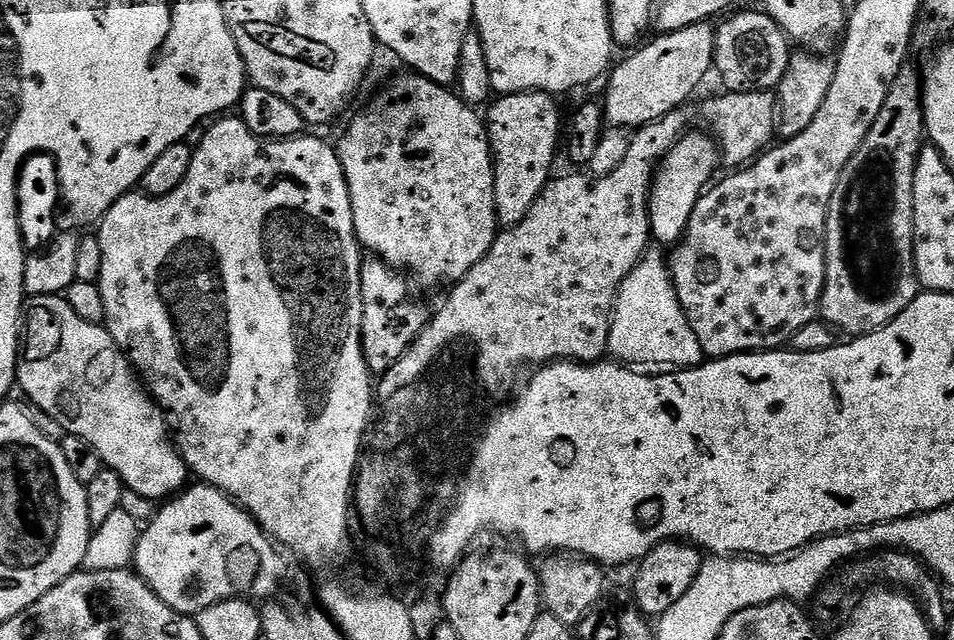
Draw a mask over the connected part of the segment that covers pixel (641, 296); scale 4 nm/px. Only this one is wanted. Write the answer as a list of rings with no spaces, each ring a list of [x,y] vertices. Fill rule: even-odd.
[[[649,246],[644,252],[644,257],[638,262],[638,266],[634,266],[634,270],[630,270],[630,274],[626,274],[626,278],[622,282],[622,286],[616,295],[616,305],[612,307],[612,325],[610,326],[610,338],[608,339],[608,352],[611,353],[617,361],[623,362],[628,366],[644,366],[640,364],[668,364],[664,366],[671,366],[676,370],[683,370],[686,368],[696,368],[702,363],[705,363],[706,357],[702,346],[698,346],[698,337],[695,336],[694,330],[690,330],[690,322],[686,322],[686,314],[682,310],[682,306],[678,302],[678,294],[676,287],[672,284],[672,274],[669,265],[666,263],[666,256],[660,252],[661,249],[656,246]]]

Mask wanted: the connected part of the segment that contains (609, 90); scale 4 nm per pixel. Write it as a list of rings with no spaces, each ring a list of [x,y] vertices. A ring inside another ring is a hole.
[[[703,20],[655,38],[657,40],[649,44],[641,43],[635,49],[637,52],[621,64],[619,61],[607,77],[602,107],[605,121],[613,128],[635,130],[683,109],[683,104],[695,94],[696,87],[707,78],[708,72],[710,76],[716,59],[716,28],[709,21]]]

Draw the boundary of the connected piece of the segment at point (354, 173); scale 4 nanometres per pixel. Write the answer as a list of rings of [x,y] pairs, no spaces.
[[[405,71],[405,76],[396,76],[384,92],[380,92],[356,117],[352,125],[344,132],[344,137],[338,143],[338,155],[340,165],[344,171],[344,177],[348,183],[350,194],[350,206],[354,214],[354,230],[356,237],[360,239],[361,249],[370,251],[379,259],[391,264],[393,268],[407,274],[416,276],[415,283],[424,288],[436,288],[443,280],[455,282],[460,280],[473,268],[483,256],[488,253],[490,246],[498,235],[498,221],[496,218],[496,203],[494,202],[494,162],[492,161],[492,147],[488,141],[488,129],[473,105],[467,104],[451,87],[435,84],[420,76],[417,72]]]

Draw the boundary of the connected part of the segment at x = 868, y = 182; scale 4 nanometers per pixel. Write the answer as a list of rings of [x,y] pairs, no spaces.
[[[911,66],[901,68],[870,134],[842,170],[830,198],[824,239],[826,274],[818,316],[848,338],[886,326],[922,291],[914,266],[913,196],[916,160],[926,136],[921,91],[921,73]]]

